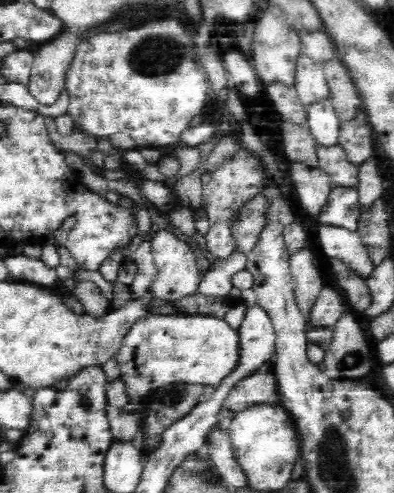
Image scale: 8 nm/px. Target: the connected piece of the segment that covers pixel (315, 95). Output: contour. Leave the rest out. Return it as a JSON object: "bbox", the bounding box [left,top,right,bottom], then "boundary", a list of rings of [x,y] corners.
{"bbox":[295,53,329,108],"boundary":[[[302,53],[296,65],[295,89],[302,104],[308,108],[317,102],[329,100],[329,86],[324,66],[313,62]]]}

